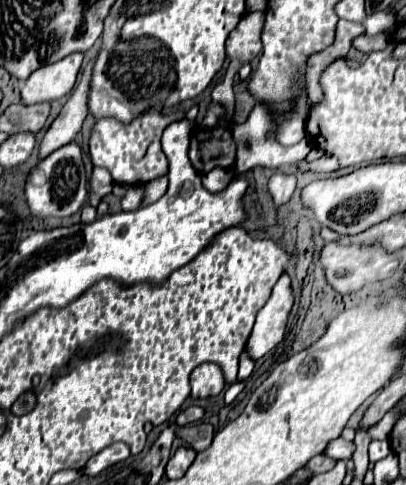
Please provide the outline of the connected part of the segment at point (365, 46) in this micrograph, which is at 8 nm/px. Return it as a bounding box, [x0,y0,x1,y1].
[352,33,388,55]

